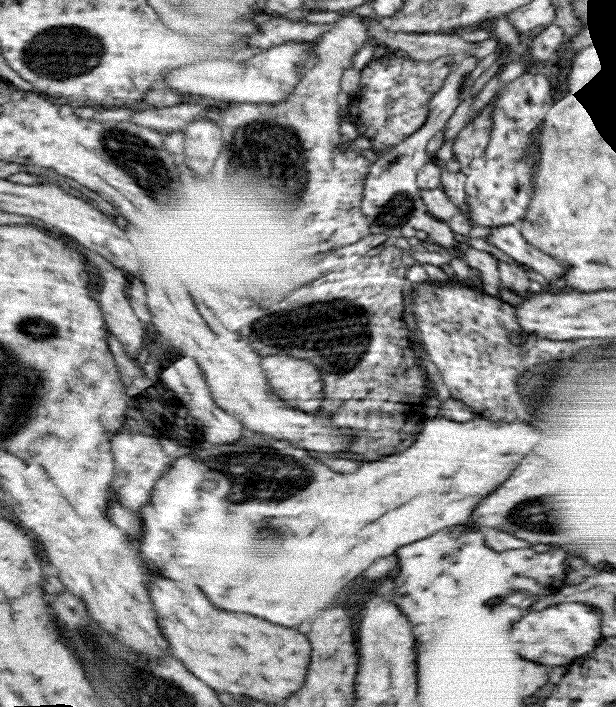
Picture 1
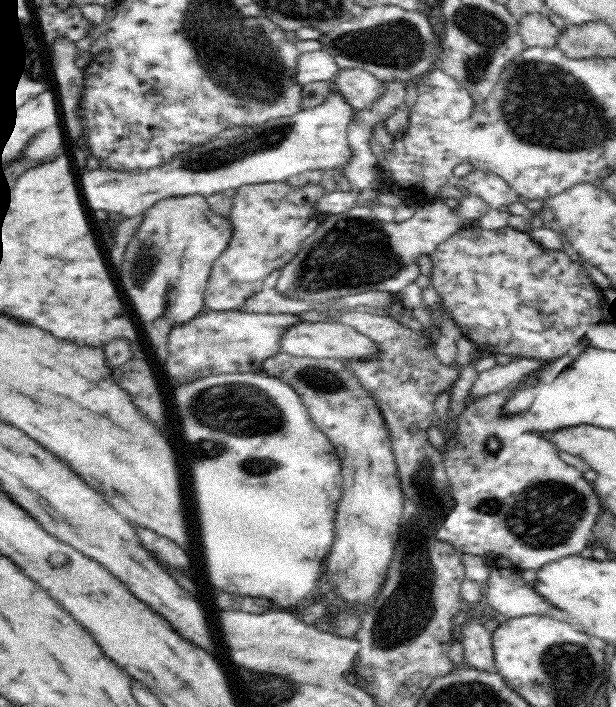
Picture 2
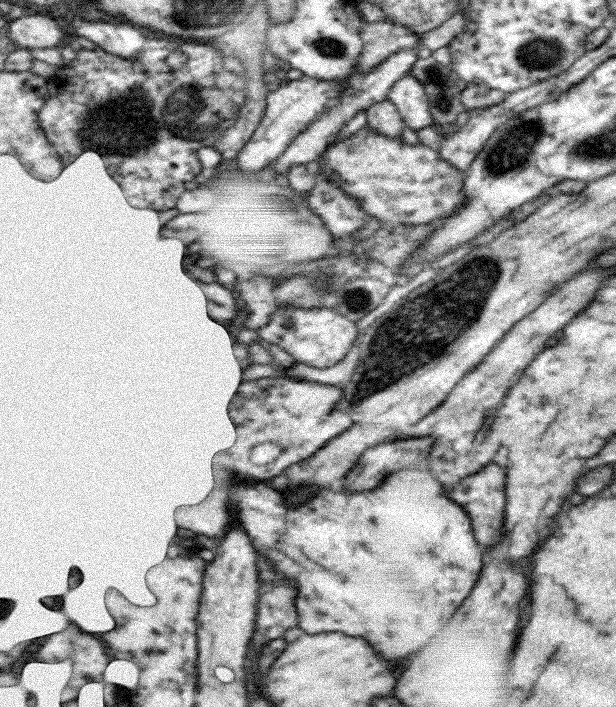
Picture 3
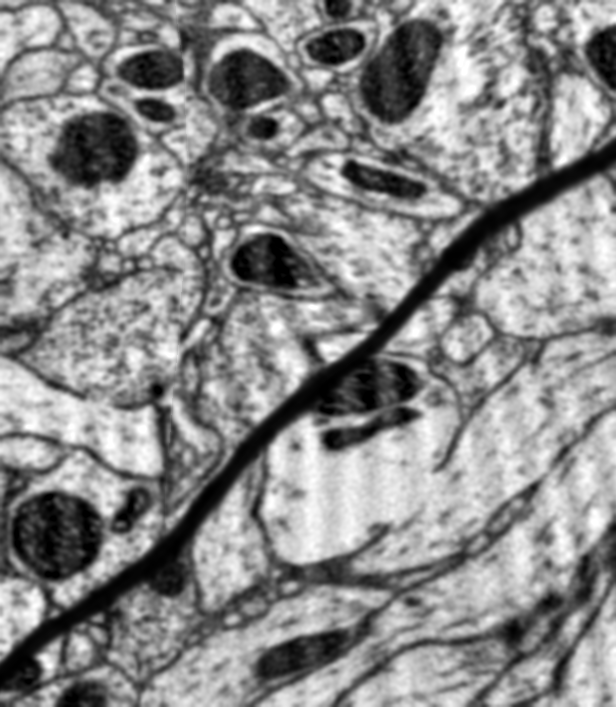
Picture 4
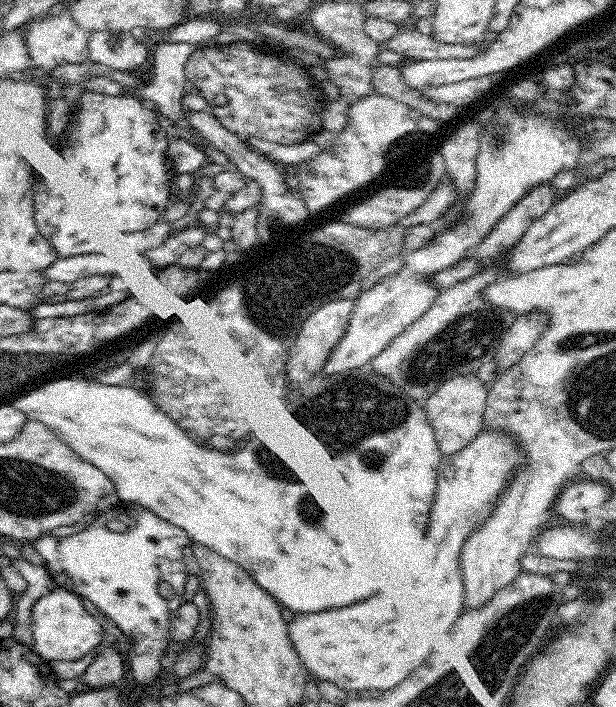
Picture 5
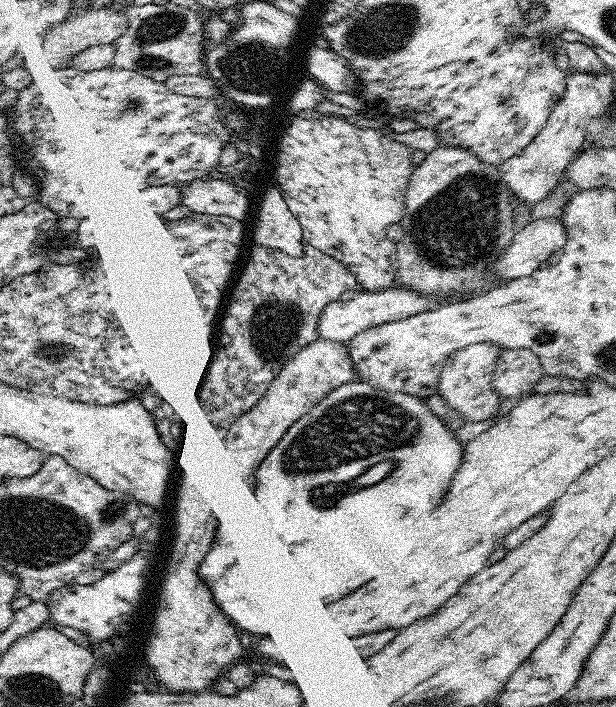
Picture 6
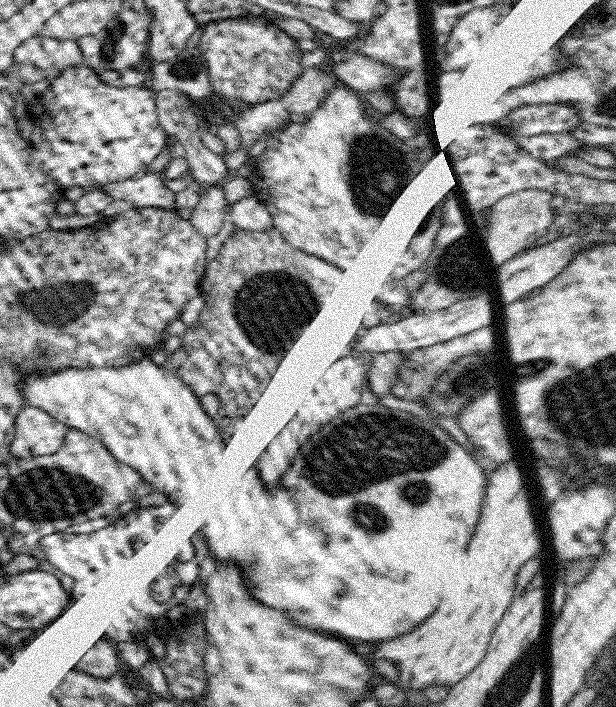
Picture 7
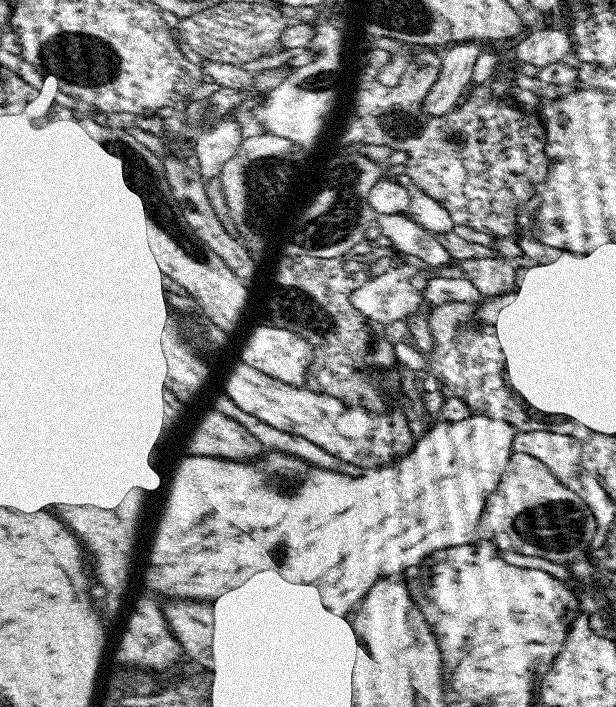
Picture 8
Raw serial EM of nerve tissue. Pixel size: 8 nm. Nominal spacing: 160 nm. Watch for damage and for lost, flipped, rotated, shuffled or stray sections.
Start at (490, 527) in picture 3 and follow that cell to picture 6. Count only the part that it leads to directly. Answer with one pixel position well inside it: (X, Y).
(467, 375)

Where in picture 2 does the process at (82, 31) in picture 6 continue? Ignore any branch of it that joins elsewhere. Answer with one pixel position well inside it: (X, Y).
(595, 40)

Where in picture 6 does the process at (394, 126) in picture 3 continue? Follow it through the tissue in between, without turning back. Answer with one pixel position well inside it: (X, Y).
(336, 183)

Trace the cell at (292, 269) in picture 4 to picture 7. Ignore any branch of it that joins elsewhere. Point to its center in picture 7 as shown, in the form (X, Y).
(251, 215)

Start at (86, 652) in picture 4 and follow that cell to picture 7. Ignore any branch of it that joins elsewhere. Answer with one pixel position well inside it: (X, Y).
(102, 659)

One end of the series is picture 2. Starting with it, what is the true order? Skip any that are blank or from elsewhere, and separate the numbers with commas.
2, 4, 6, 7, 5, 1, 8, 3

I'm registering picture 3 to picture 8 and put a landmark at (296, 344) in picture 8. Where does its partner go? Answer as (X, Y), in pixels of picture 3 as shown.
(285, 341)

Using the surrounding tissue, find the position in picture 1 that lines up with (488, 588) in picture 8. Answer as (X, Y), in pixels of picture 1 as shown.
(466, 565)

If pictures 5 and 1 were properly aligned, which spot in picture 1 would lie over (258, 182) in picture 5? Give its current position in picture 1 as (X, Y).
(405, 172)

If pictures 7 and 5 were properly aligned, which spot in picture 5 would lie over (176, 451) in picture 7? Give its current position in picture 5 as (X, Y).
(142, 453)

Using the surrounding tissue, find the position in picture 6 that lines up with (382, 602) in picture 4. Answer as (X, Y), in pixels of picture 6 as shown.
(388, 642)

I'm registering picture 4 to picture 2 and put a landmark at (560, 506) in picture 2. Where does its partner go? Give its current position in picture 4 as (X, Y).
(44, 518)

